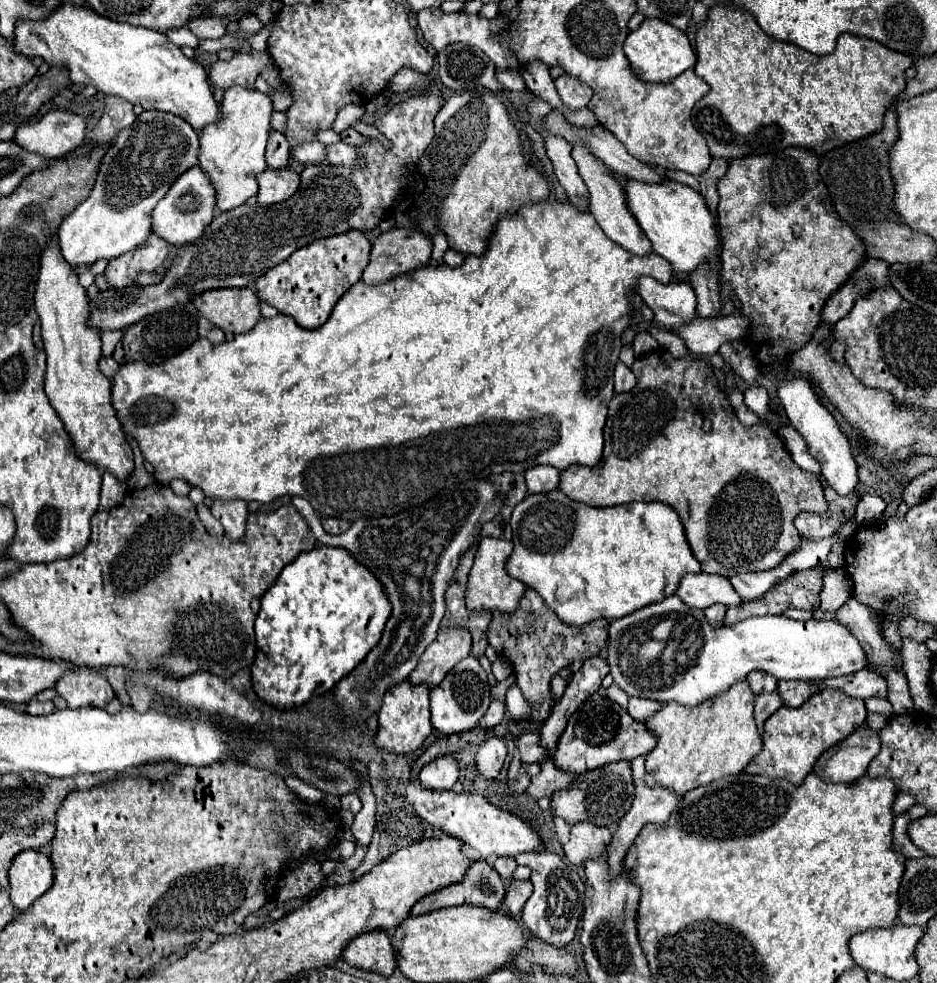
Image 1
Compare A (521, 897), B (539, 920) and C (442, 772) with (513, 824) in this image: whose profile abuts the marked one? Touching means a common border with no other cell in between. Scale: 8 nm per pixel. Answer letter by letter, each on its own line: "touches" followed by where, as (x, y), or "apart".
A: apart
B: touches (529, 852)
C: touches (430, 789)

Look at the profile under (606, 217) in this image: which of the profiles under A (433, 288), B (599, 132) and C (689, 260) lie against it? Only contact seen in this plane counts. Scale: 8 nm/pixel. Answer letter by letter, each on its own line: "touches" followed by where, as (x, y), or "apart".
A: touches (613, 240)
B: touches (594, 155)
C: touches (631, 212)

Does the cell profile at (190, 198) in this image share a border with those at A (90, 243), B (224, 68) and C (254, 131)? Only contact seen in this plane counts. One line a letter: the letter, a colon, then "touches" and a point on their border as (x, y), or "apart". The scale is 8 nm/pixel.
A: touches (167, 192)
B: apart
C: touches (212, 183)

